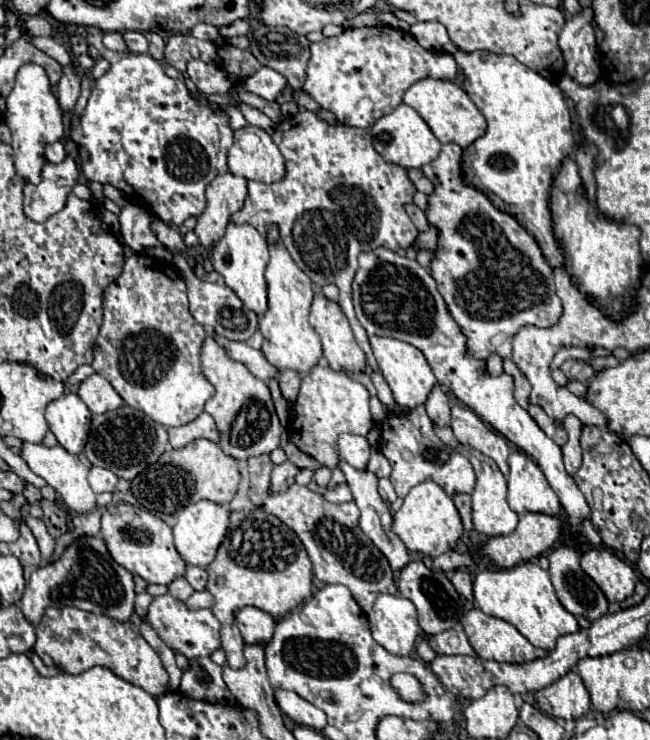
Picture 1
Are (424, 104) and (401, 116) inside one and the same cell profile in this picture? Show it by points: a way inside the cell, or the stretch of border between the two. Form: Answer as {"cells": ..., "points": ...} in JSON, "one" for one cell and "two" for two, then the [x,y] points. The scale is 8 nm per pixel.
{"cells":"two","points":[[403,102],[420,114],[420,117],[426,121],[430,131],[434,133],[436,139],[441,144]]}

